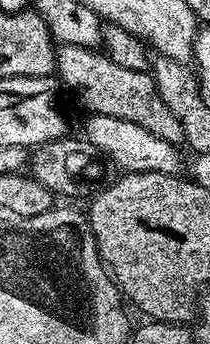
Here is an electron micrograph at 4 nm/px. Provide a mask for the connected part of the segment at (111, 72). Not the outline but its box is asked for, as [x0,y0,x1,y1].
[55,44,185,145]

